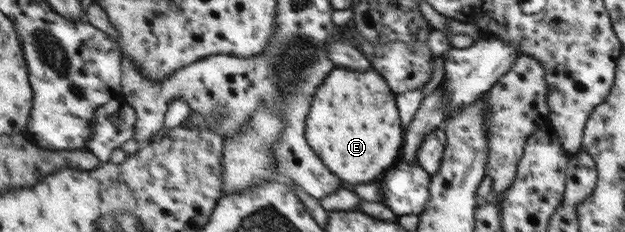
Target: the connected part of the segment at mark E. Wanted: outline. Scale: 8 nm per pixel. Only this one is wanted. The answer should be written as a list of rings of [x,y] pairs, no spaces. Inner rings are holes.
[[[336,67],[333,71],[330,81],[318,89],[318,101],[310,113],[310,145],[342,181],[368,183],[394,165],[405,143],[394,92],[377,70],[354,73]]]

